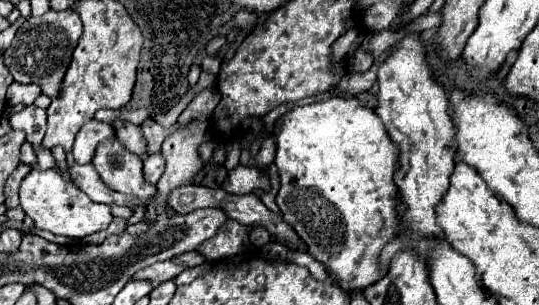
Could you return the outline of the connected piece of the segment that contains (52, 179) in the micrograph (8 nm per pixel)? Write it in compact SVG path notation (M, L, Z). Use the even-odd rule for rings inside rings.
M35 167L23 179L21 189L19 189L19 197L21 197L21 207L35 221L35 227L47 229L55 235L67 235L67 237L81 239L81 237L91 235L95 231L107 229L109 223L113 221L109 205L101 205L101 203L91 201L81 189L77 189L77 185L71 179L65 179L55 169L41 171Z

